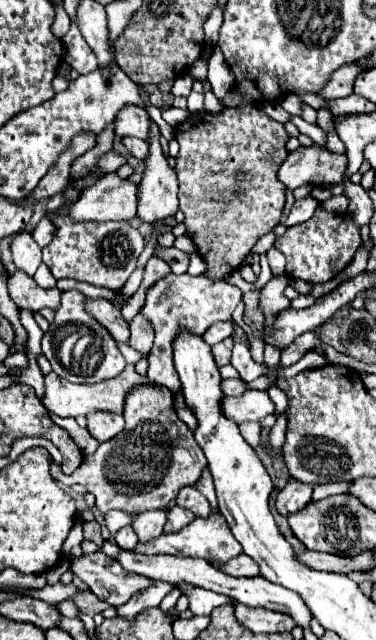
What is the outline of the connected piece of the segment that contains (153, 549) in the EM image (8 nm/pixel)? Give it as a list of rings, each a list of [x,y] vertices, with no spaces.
[[[211,513],[207,519],[195,519],[193,523],[189,523],[187,527],[183,527],[181,531],[175,533],[163,533],[157,539],[151,539],[147,543],[137,543],[139,551],[143,555],[175,555],[175,557],[199,557],[199,559],[209,559],[209,561],[219,561],[219,563],[227,563],[231,557],[241,553],[241,545],[237,543],[237,539],[233,539],[225,519],[221,513]]]

